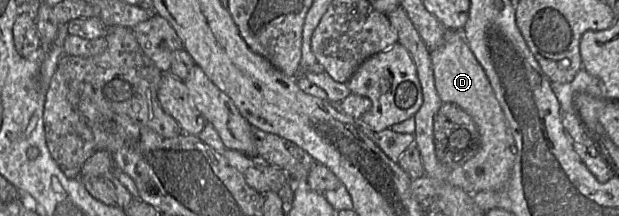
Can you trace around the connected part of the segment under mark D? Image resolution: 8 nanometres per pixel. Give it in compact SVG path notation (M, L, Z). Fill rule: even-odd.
M446 30L443 42L430 50L435 88L440 99L443 103L458 105L469 114L480 134L477 153L463 165L452 168L447 180L470 194L477 194L482 190L498 192L510 177L511 146L508 141L507 123L489 79L464 39L462 31Z

